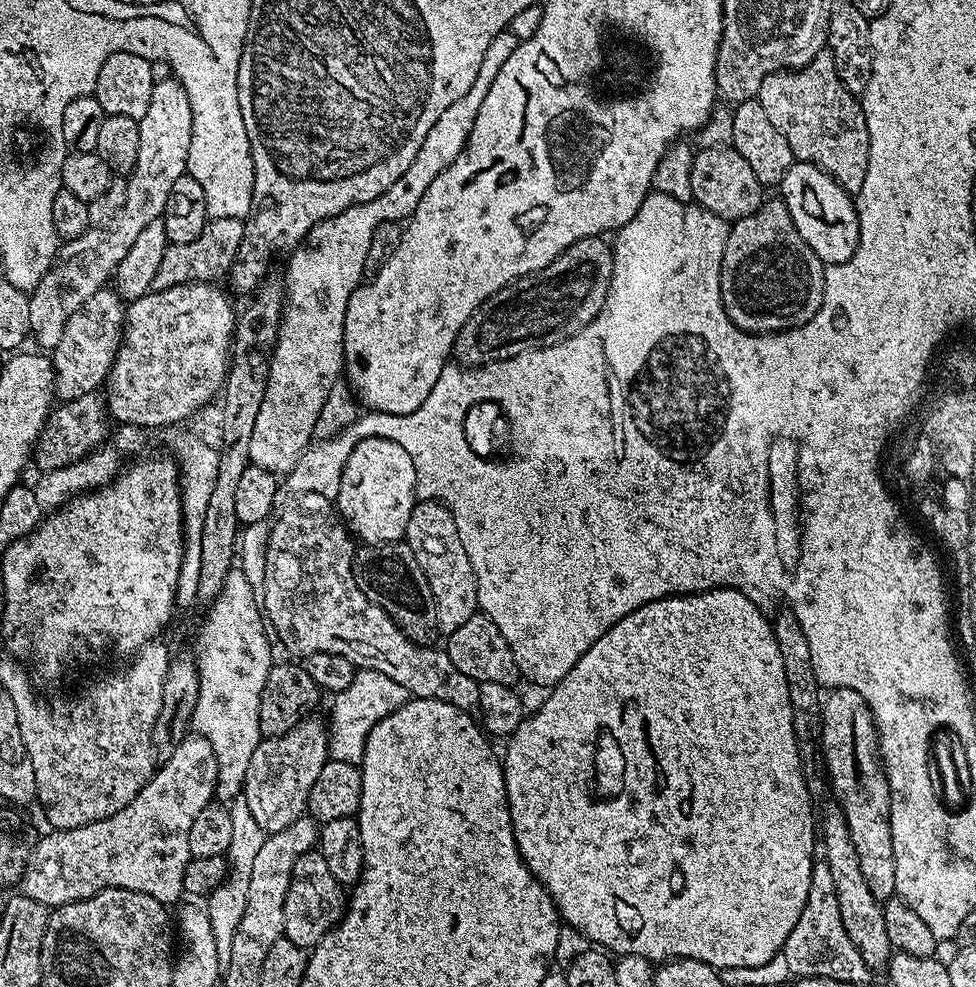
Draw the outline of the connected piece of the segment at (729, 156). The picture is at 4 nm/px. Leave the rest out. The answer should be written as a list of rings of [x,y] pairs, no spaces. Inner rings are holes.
[[[731,146],[700,148],[693,155],[690,166],[690,190],[695,203],[729,222],[754,214],[754,210],[761,208],[766,199],[765,185],[758,182],[758,177],[754,170],[750,170],[746,158],[742,158],[742,154],[738,154]]]

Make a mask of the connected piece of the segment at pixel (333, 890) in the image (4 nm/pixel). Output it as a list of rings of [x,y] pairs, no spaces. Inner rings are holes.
[[[319,850],[302,854],[290,874],[290,886],[286,890],[284,903],[283,939],[294,942],[294,946],[311,950],[327,932],[331,932],[340,923],[346,911],[345,889],[330,874],[326,858]]]

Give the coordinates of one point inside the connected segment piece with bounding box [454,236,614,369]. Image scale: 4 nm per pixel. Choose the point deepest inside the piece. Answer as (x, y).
(546, 307)

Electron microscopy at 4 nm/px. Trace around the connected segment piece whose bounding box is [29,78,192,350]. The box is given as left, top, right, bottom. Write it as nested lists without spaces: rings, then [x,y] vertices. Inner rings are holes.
[[[175,78],[166,81],[158,81],[154,90],[150,90],[150,107],[146,109],[146,115],[140,121],[140,133],[138,134],[138,162],[134,162],[134,170],[126,177],[126,202],[122,202],[122,210],[114,214],[112,220],[105,224],[93,226],[86,230],[78,238],[61,243],[56,260],[46,270],[46,274],[38,282],[38,286],[32,289],[29,295],[30,302],[30,326],[34,340],[41,344],[44,350],[51,350],[62,342],[62,330],[66,330],[66,322],[70,322],[70,314],[90,298],[98,289],[105,287],[113,279],[118,262],[126,258],[130,246],[138,242],[142,229],[150,226],[150,222],[161,219],[166,206],[166,198],[170,198],[170,190],[174,187],[174,181],[182,178],[188,170],[188,155],[190,154],[190,134],[192,133],[192,115],[190,114],[190,98],[186,98],[186,90]]]

